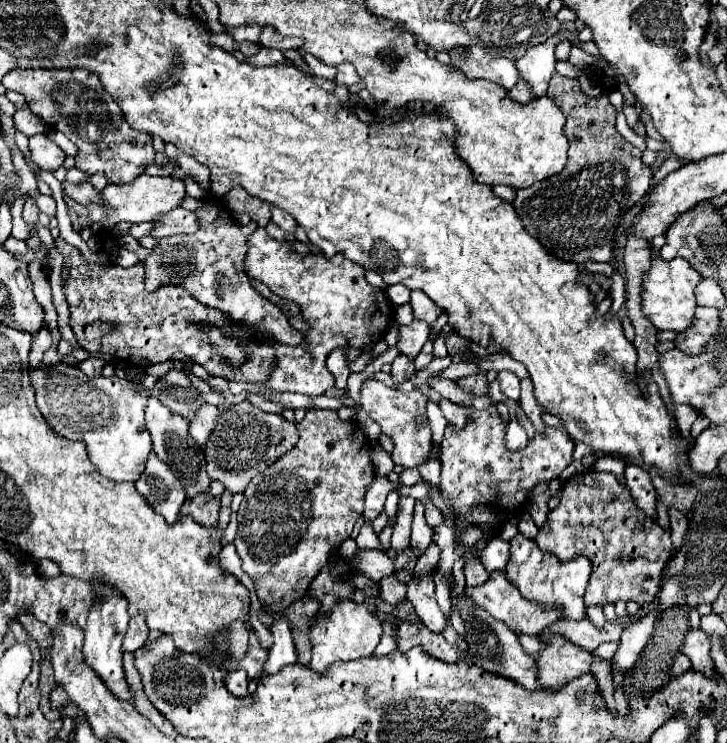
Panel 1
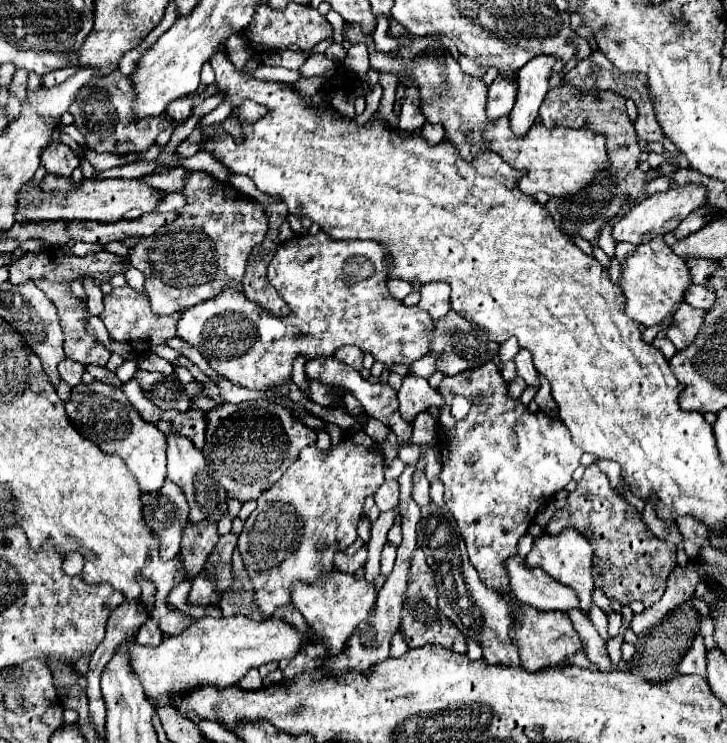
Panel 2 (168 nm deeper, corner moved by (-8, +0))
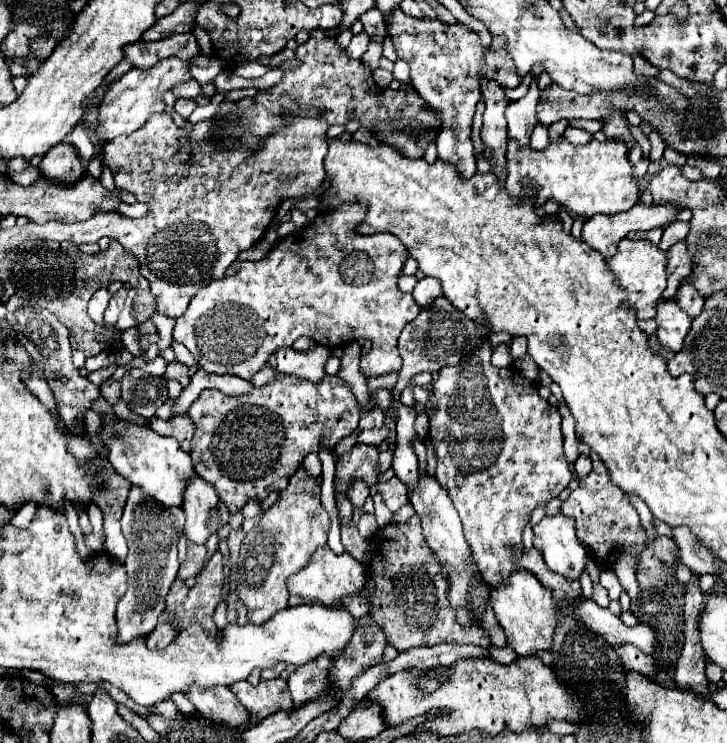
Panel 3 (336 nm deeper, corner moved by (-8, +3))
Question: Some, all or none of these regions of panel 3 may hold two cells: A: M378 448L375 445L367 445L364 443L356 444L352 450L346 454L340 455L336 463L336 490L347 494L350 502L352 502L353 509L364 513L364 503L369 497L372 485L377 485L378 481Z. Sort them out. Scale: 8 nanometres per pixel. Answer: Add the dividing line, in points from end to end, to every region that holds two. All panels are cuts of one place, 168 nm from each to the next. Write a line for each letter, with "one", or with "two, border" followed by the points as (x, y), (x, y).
A: two, border (369, 486), (362, 480), (353, 480), (348, 485), (347, 493)

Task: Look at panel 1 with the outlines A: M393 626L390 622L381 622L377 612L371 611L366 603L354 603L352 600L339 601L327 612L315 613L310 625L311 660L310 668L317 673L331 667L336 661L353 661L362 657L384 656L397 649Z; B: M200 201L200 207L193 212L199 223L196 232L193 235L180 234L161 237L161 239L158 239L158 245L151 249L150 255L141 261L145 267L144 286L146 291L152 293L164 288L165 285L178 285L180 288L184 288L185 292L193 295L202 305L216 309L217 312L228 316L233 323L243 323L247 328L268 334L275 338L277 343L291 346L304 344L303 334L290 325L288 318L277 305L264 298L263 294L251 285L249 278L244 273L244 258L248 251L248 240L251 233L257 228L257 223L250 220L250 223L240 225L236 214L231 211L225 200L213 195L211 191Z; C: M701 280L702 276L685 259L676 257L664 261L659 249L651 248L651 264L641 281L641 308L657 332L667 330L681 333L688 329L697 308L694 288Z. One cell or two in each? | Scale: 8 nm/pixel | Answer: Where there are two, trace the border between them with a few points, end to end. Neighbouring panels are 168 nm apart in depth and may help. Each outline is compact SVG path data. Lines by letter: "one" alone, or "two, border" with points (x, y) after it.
A: two, border (382, 622), (381, 635), (373, 649), (373, 653)
B: one
C: one

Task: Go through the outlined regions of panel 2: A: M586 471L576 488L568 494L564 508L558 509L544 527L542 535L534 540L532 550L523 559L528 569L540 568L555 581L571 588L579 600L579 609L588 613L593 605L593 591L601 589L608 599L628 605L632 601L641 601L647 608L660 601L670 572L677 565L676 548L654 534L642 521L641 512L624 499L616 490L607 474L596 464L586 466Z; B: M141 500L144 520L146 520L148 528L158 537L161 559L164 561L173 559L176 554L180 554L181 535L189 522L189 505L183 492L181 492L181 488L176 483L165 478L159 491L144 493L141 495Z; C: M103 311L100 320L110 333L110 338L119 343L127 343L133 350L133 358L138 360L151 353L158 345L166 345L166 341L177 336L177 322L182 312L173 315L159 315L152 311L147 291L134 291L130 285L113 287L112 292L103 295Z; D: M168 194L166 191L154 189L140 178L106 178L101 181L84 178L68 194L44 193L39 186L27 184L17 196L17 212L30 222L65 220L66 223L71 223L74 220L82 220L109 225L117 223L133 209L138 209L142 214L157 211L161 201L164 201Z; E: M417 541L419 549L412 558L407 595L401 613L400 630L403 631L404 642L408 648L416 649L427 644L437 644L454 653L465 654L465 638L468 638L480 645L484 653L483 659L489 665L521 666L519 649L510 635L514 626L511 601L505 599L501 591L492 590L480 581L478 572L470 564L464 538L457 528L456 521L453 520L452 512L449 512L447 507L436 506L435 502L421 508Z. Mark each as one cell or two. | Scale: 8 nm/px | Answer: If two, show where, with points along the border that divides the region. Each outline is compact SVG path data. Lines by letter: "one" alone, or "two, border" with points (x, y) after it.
A: two, border (543, 532), (555, 534), (564, 528), (574, 528), (587, 541), (592, 550), (595, 587)
B: one
C: one
D: one
E: two, border (419, 547), (425, 555), (426, 562), (434, 578), (436, 602), (440, 611), (465, 637)

